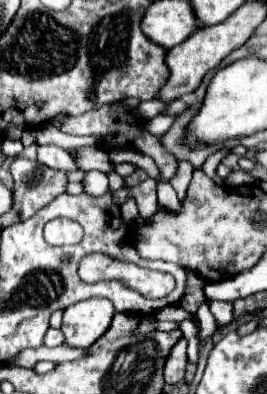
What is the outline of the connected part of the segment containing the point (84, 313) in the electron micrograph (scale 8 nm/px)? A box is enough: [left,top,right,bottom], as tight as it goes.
[62,299,114,349]

